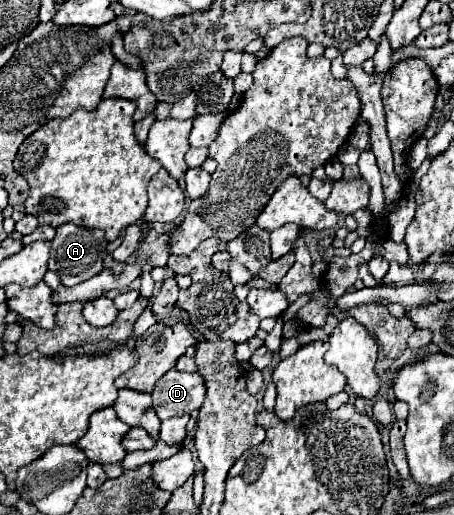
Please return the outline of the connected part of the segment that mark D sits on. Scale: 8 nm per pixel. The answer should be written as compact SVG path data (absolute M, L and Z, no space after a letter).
M168 370L152 388L154 410L160 420L190 414L198 410L204 400L204 384L198 372Z

